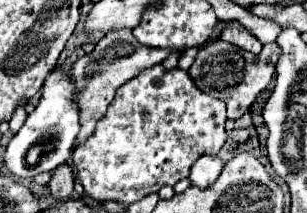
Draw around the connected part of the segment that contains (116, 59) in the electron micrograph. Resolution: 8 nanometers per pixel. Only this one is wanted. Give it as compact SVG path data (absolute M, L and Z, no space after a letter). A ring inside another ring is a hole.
M115 29L113 33L107 33L95 45L95 51L91 55L83 55L81 59L77 59L77 63L71 69L73 83L77 85L75 97L81 105L81 133L75 141L75 145L85 141L93 133L97 121L105 115L107 107L111 105L111 101L115 97L115 91L123 83L133 79L135 73L141 73L143 69L163 63L165 57L169 57L169 55L171 55L169 49L145 49L143 45L137 45L137 39L133 37L131 29L121 29L121 31Z

